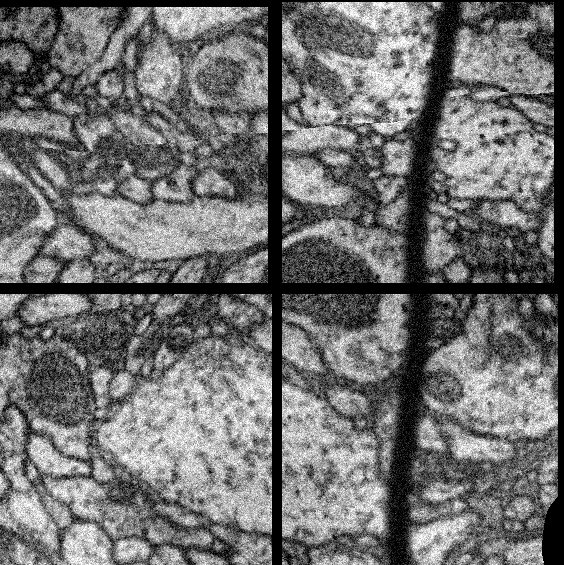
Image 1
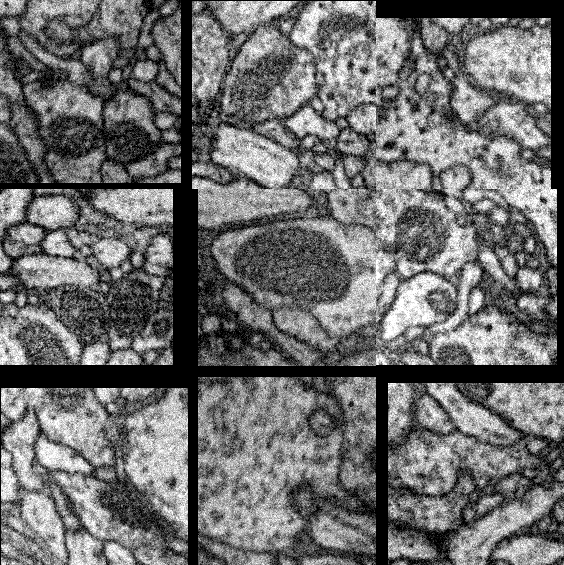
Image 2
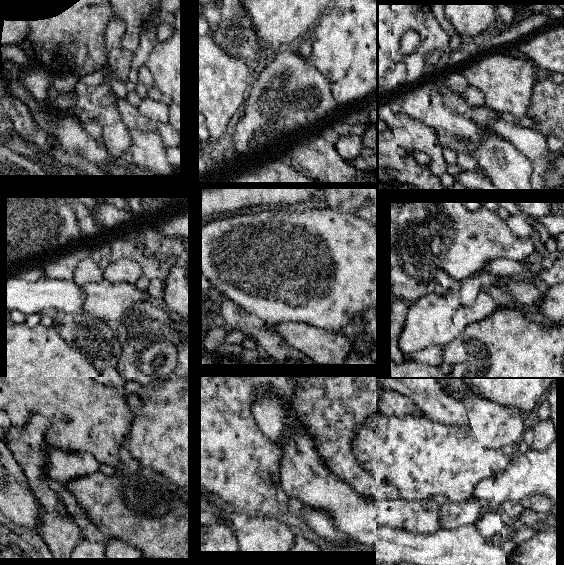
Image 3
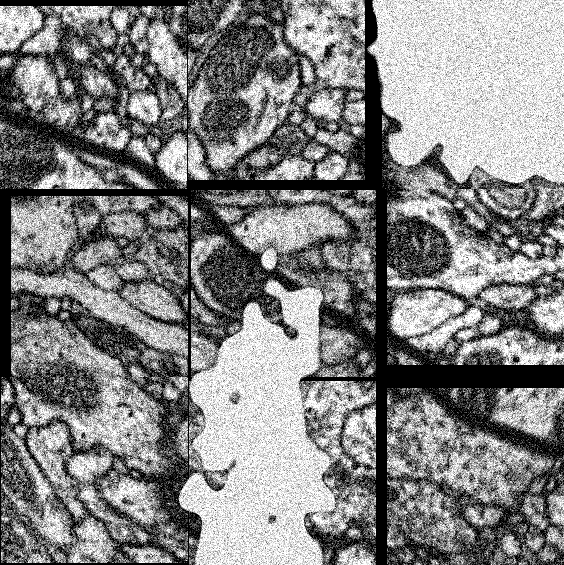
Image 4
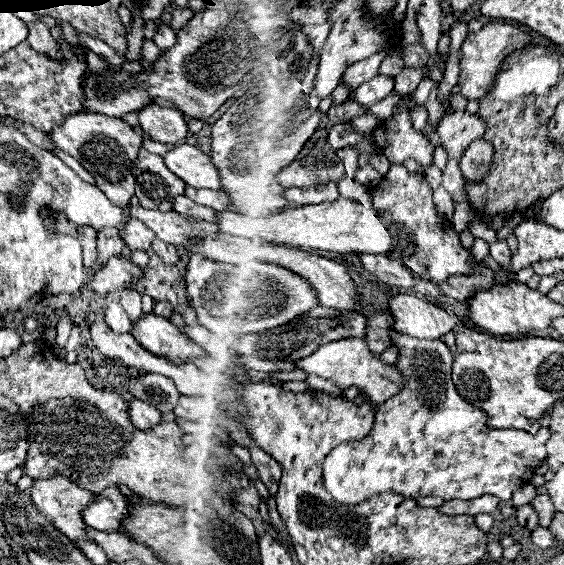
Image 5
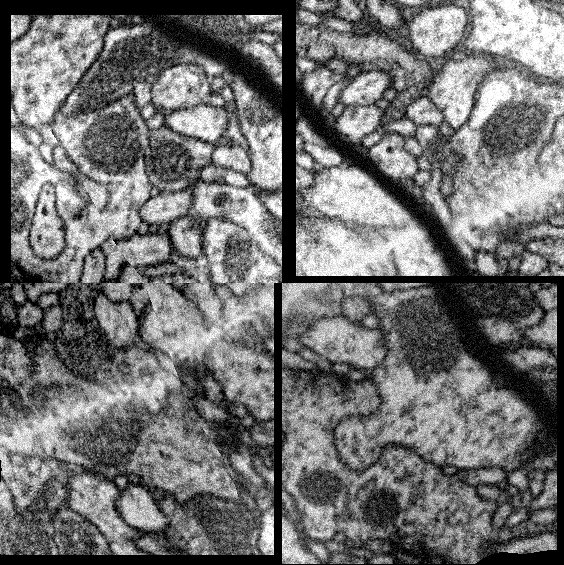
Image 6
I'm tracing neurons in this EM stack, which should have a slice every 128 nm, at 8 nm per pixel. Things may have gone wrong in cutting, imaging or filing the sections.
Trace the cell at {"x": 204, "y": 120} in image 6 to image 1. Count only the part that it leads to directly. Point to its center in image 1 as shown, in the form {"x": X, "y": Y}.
{"x": 308, "y": 182}

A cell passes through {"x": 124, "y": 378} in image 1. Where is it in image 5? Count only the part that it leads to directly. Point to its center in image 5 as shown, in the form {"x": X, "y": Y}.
{"x": 380, "y": 534}

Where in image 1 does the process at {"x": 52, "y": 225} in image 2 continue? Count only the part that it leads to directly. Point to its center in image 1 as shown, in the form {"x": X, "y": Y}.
{"x": 68, "y": 244}

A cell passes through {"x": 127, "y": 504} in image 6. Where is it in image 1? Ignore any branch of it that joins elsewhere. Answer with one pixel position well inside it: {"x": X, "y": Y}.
{"x": 49, "y": 463}

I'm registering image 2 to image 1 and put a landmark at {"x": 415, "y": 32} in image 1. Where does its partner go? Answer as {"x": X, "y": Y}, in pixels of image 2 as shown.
{"x": 393, "y": 33}

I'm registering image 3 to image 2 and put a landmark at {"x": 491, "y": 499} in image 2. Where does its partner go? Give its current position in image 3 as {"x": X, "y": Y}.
{"x": 468, "y": 504}

